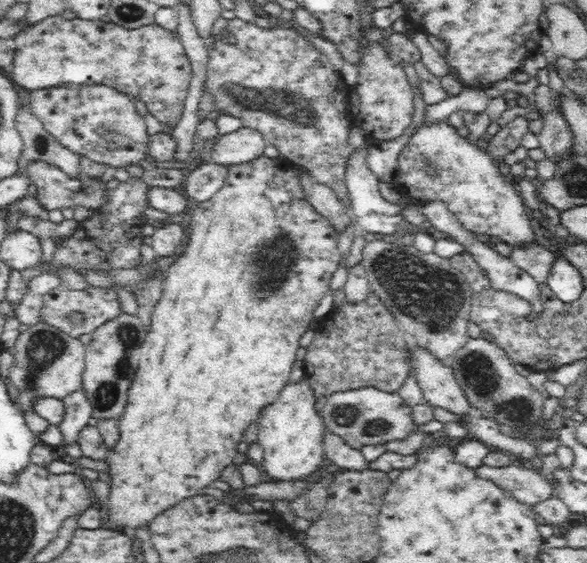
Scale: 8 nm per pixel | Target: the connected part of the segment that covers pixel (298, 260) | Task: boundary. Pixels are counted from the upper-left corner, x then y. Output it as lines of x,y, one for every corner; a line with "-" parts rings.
264,156
253,160
252,163
228,166
228,178
224,186
212,198
199,203
190,214
189,232
182,256
178,260
175,258
164,272
161,297
154,307
151,324
140,348
140,364
127,393
124,413
117,420
118,440
109,449
105,458
108,464
108,476
110,476
106,514
114,526
112,530
143,528
143,532
146,532
156,516
185,499
196,496
202,488
216,482
224,472
224,468
233,464
234,456
238,454
238,444
244,440
246,428
254,422
259,422
261,408
275,401
280,390
288,383
291,370
297,362
298,340
306,332
316,306
329,290
328,284
340,262
341,254
337,247
337,232
330,226
326,217
322,217
312,206
308,206
309,203
295,169
283,171
280,165
280,160

